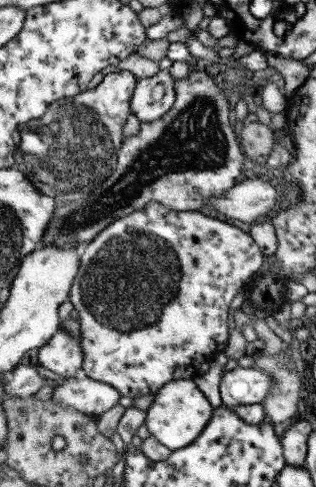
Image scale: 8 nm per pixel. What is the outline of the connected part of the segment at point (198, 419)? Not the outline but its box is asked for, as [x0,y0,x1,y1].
[145,380,214,451]

